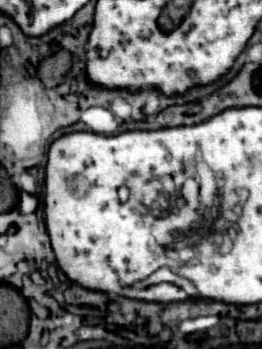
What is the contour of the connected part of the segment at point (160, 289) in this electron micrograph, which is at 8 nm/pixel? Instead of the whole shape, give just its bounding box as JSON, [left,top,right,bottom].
[143,283,187,303]

